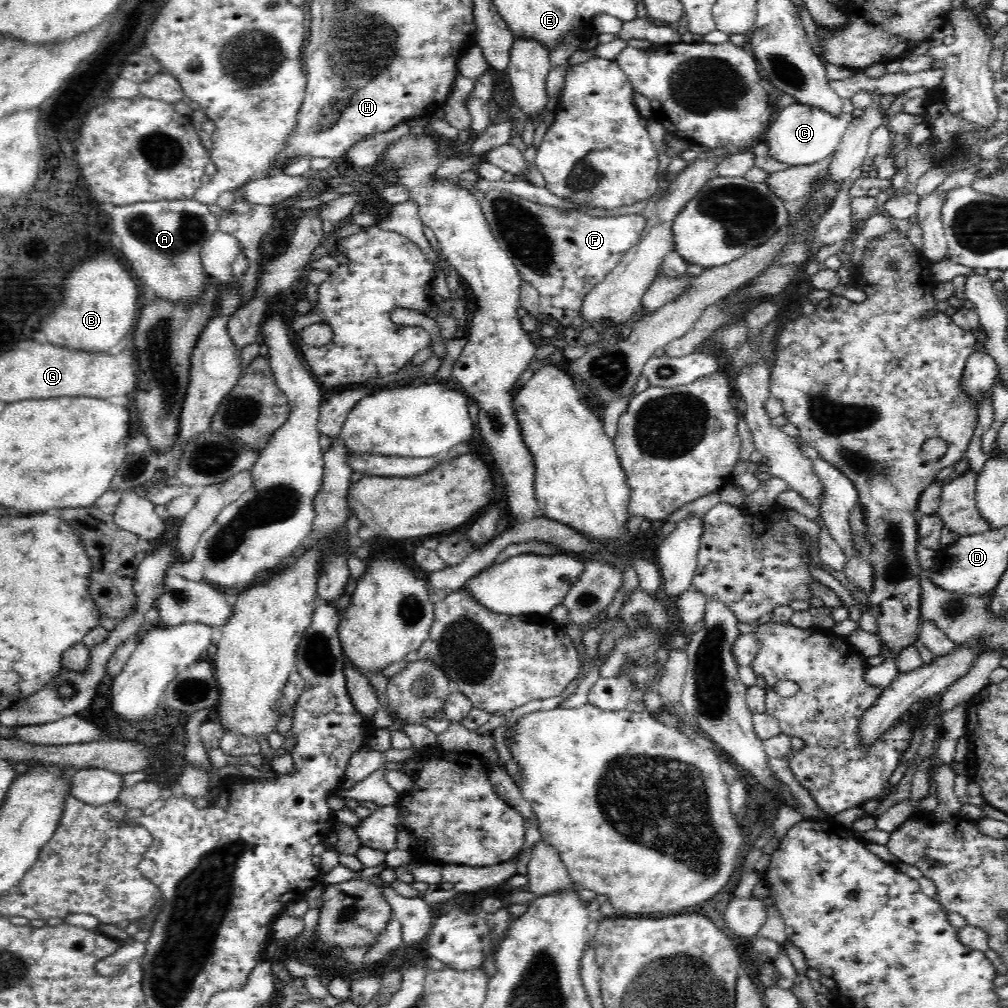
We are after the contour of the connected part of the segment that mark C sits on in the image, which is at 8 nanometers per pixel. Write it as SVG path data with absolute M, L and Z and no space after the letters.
M796 100L778 110L778 118L766 130L761 141L769 146L768 154L791 167L811 165L830 156L841 142L848 124L854 119L851 113L842 112L836 117L826 113L822 107L804 105Z

